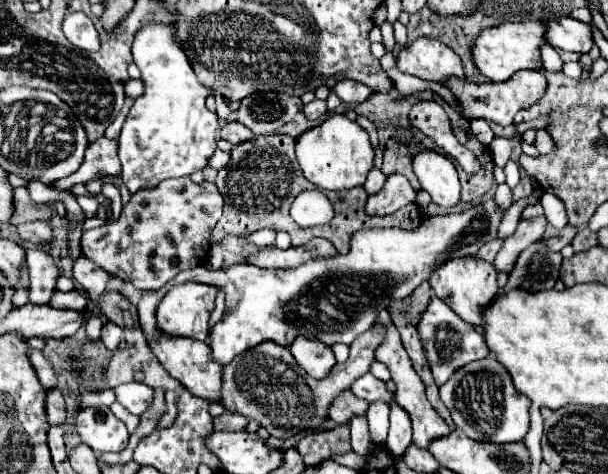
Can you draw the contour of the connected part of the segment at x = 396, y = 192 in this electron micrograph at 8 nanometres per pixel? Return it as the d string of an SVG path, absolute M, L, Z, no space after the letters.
M393 174L387 178L381 192L367 198L365 210L369 210L369 214L387 216L387 214L397 212L399 208L403 208L407 204L413 204L415 196L417 196L417 192L413 190L413 186L409 184L409 180L405 176Z

